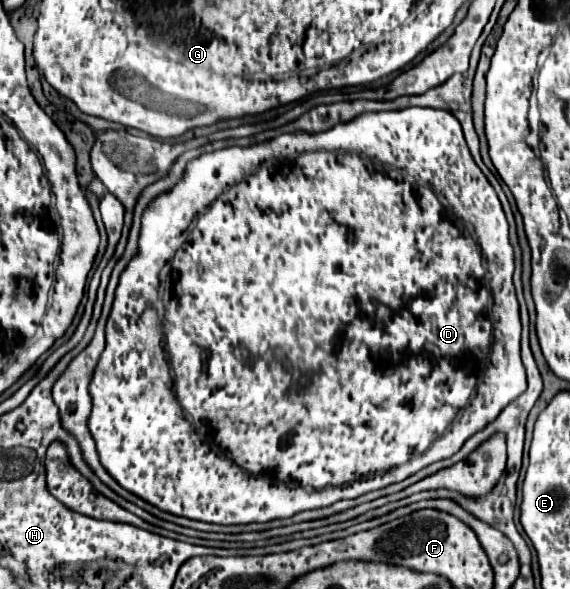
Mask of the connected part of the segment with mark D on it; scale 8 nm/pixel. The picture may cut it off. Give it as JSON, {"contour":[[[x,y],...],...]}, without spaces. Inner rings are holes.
{"contour":[[[406,108],[406,110],[394,110],[394,112],[360,114],[360,118],[354,118],[352,122],[342,122],[340,126],[332,126],[332,130],[326,130],[326,132],[320,132],[320,134],[282,134],[282,136],[266,140],[266,142],[258,142],[258,144],[250,144],[250,146],[228,146],[228,148],[222,148],[222,150],[206,152],[206,154],[190,160],[186,164],[186,170],[184,170],[182,178],[176,182],[176,186],[172,186],[170,190],[166,190],[160,196],[156,196],[144,208],[142,230],[140,230],[140,238],[138,238],[138,252],[130,260],[130,264],[124,268],[124,272],[120,276],[120,282],[118,282],[118,288],[116,288],[116,298],[114,298],[112,312],[110,312],[110,322],[108,322],[110,326],[106,324],[106,348],[104,348],[104,352],[100,356],[100,362],[96,364],[96,370],[92,374],[92,382],[88,386],[88,392],[90,392],[90,398],[92,398],[92,412],[90,412],[90,418],[88,418],[88,428],[90,428],[90,434],[92,434],[94,442],[96,442],[96,450],[98,450],[102,466],[106,468],[106,472],[122,488],[126,488],[128,492],[140,496],[142,500],[150,502],[152,506],[156,506],[156,508],[160,508],[164,512],[170,512],[170,514],[176,514],[176,516],[184,516],[184,518],[192,518],[192,520],[200,520],[200,522],[212,522],[212,524],[252,524],[252,522],[270,522],[270,520],[278,520],[278,518],[290,518],[290,516],[294,516],[298,512],[304,512],[304,510],[316,510],[316,508],[324,508],[324,506],[330,506],[330,504],[340,502],[340,500],[358,498],[358,496],[368,494],[372,490],[378,490],[378,488],[402,482],[404,478],[416,474],[418,470],[422,470],[422,468],[426,468],[426,466],[430,466],[434,462],[440,462],[440,460],[446,460],[446,458],[454,456],[470,436],[474,436],[476,432],[484,430],[490,422],[494,422],[496,416],[512,400],[516,400],[520,394],[524,394],[524,390],[526,390],[526,371],[522,360],[520,360],[520,330],[522,330],[520,328],[520,312],[518,312],[516,290],[514,290],[514,284],[512,284],[514,248],[512,248],[512,244],[508,240],[508,222],[506,222],[504,210],[500,210],[500,206],[502,204],[500,204],[494,188],[490,186],[490,182],[486,180],[482,170],[476,166],[476,162],[474,162],[474,158],[472,158],[472,154],[470,154],[470,150],[466,146],[460,122],[450,112],[434,110],[434,108]],[[328,150],[330,152],[346,150],[346,152],[354,152],[354,154],[328,154]],[[392,166],[400,168],[406,174],[396,174],[396,170]],[[424,182],[432,184],[436,190],[432,190],[432,186],[428,186]],[[436,194],[444,196],[448,206],[452,206],[452,208],[444,206]],[[460,218],[464,222],[474,224],[475,233],[472,236],[464,230],[464,222]],[[166,262],[168,262],[168,274],[166,274],[164,292],[162,292],[162,298],[160,298],[158,296],[158,284],[160,284],[158,274],[160,274],[160,268]],[[158,298],[160,298],[162,308],[164,308],[162,320],[160,320],[158,308],[156,308]],[[186,416],[190,418],[194,432],[190,432],[190,422],[186,422]]]}

